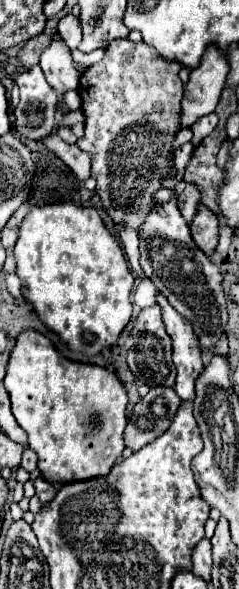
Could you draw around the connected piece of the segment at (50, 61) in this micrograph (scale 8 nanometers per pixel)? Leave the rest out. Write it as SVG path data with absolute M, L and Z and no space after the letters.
M52 40L40 56L40 68L44 70L46 82L60 94L60 100L68 90L78 88L78 70L74 68L70 48L62 40Z

